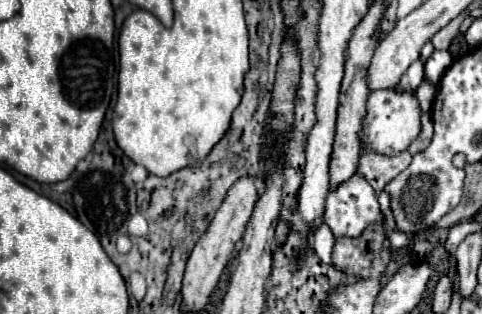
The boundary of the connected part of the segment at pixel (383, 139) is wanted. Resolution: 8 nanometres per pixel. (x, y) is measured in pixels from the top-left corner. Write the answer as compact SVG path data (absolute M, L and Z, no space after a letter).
M394 89L372 91L368 95L368 113L362 129L362 145L376 153L398 155L420 135L420 109L414 93L396 93Z

